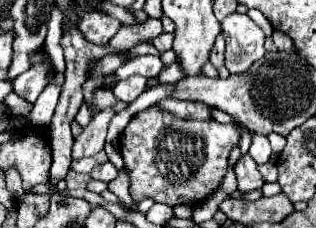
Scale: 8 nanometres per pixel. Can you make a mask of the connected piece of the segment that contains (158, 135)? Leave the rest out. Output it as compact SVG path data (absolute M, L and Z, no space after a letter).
M151 106L139 114L135 114L129 124L125 126L121 134L121 156L125 160L125 168L131 174L131 198L135 202L141 202L145 198L151 198L155 202L167 204L167 206L195 206L207 196L211 196L223 182L227 170L229 170L229 152L233 146L239 144L239 130L233 124L219 124L215 120L199 122L199 120L181 120L171 118L173 114L159 110L157 106Z

